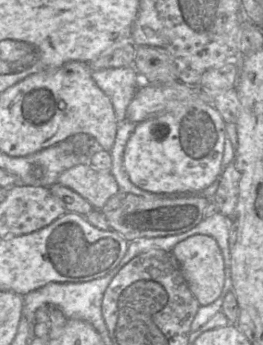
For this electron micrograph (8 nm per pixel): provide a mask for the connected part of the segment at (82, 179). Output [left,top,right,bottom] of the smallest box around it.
[58,163,120,210]

